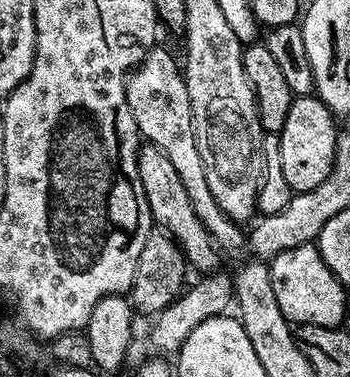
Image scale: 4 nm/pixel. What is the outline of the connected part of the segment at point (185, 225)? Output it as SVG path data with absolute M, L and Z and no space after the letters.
M144 143L137 154L137 172L141 174L141 187L145 190L145 202L149 202L152 221L173 237L175 245L182 250L183 257L194 271L196 268L199 274L214 273L220 267L220 253L201 218L197 218L197 210L193 210L193 202L189 202L189 193L185 191L173 162L169 162L169 158L162 150L157 150L157 146Z

